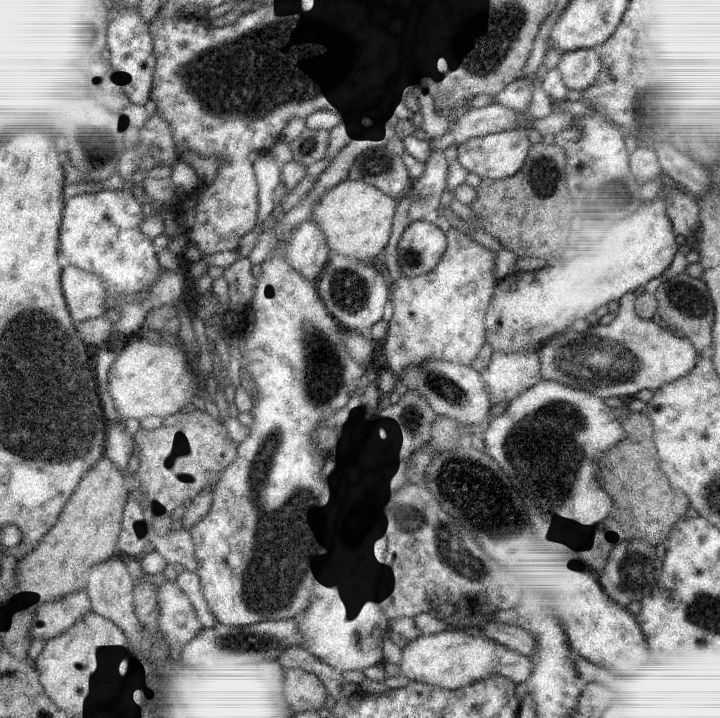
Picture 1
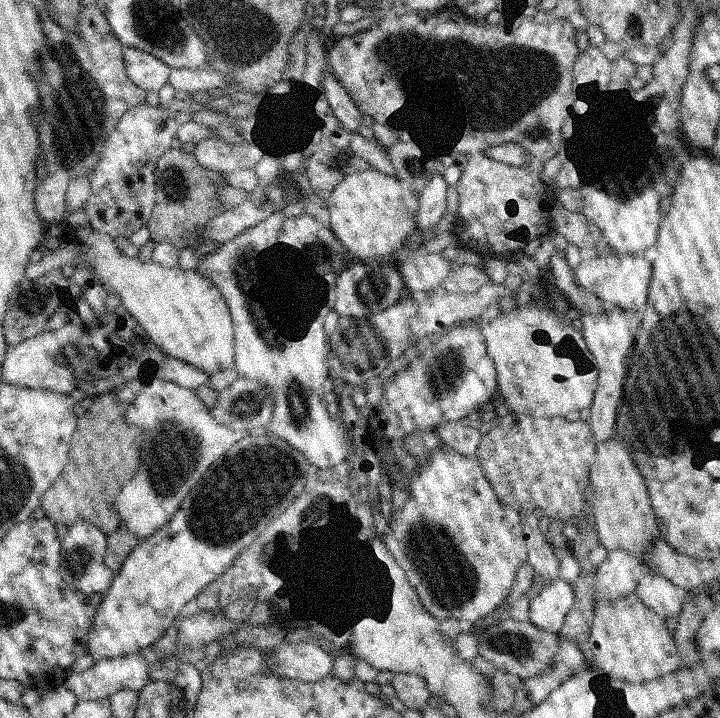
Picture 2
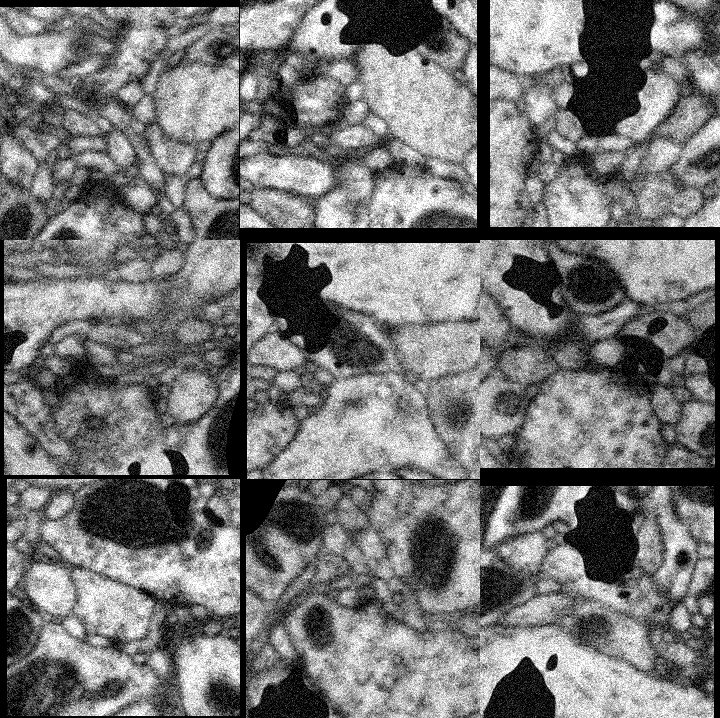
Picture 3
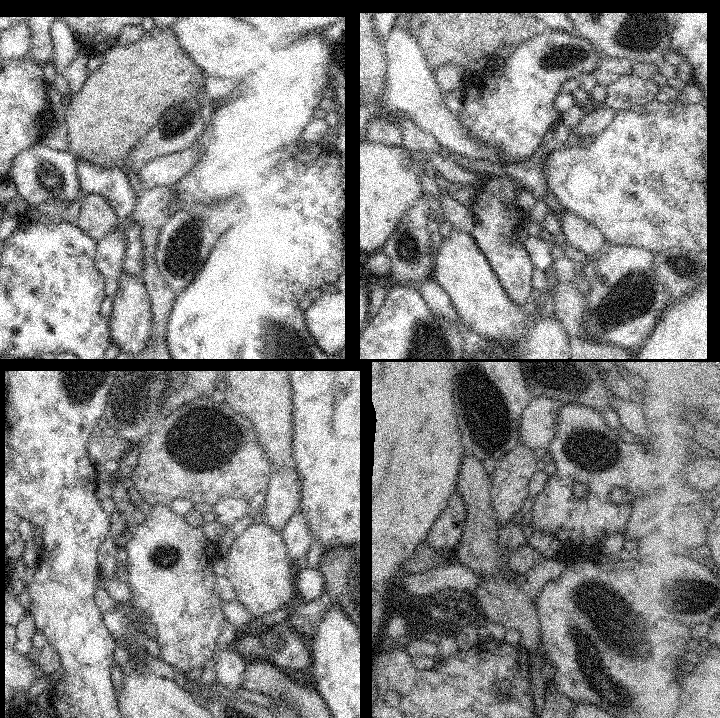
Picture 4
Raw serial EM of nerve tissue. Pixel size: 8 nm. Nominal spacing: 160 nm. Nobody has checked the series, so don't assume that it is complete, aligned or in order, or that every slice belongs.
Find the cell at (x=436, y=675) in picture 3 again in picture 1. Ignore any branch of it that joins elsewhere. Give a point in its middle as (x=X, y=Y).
(x=228, y=91)

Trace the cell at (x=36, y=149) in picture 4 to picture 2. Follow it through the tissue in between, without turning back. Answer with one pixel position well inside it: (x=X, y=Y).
(x=82, y=551)

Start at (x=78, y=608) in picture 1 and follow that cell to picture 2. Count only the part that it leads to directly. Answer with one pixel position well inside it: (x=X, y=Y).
(x=663, y=597)

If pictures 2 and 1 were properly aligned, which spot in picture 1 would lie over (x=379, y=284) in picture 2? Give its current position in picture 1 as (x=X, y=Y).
(x=340, y=284)

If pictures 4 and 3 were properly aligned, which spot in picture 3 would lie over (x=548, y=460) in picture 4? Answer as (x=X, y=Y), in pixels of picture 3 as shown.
(x=552, y=531)

